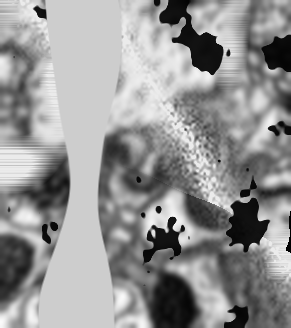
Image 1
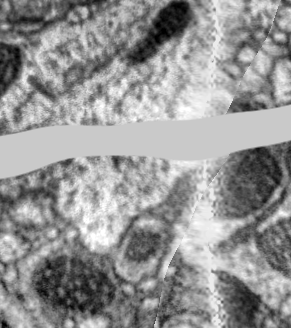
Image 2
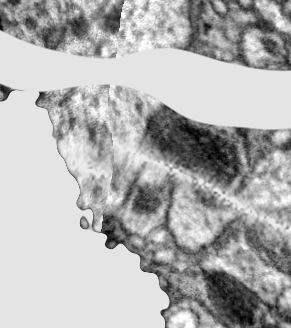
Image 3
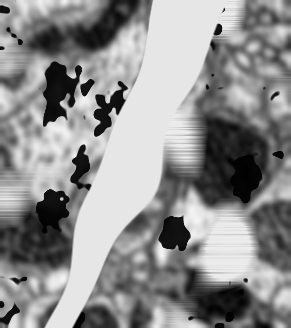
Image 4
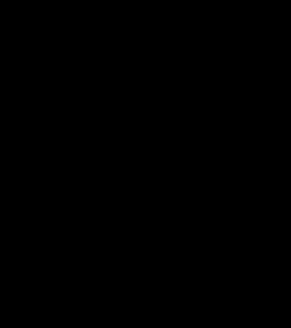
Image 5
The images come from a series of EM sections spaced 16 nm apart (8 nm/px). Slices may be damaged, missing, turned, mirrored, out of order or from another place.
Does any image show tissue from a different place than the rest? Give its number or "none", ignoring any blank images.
none

